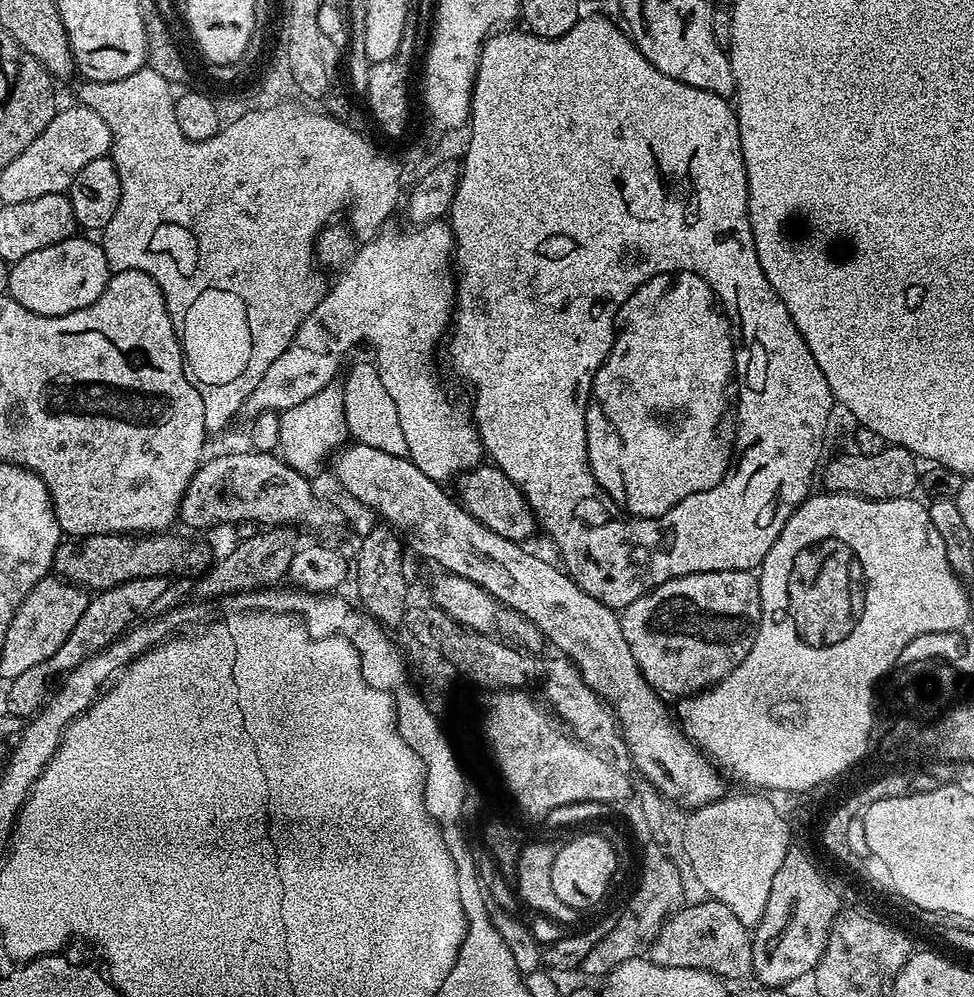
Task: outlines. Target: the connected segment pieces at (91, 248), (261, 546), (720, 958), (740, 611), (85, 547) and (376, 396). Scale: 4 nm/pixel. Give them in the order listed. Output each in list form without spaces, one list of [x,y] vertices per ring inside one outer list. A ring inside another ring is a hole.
[[[74,235],[15,261],[8,269],[7,295],[26,306],[26,310],[43,316],[61,316],[90,306],[108,285],[110,269],[103,247],[97,241],[95,244],[92,240],[83,240],[82,236]]]
[[[272,526],[267,530],[256,531],[260,532],[246,537],[233,552],[226,553],[221,560],[219,557],[199,577],[201,580],[196,584],[198,595],[223,598],[232,593],[248,592],[253,589],[270,589],[279,585],[288,576],[288,571],[297,559],[296,536],[292,533],[295,531],[288,526]],[[282,578],[283,580],[280,580]]]
[[[712,899],[679,909],[674,924],[675,920],[677,937],[671,930],[658,934],[650,949],[652,963],[667,968],[701,968],[729,981],[753,971],[752,940],[748,937],[751,936],[750,929],[735,917],[733,910]]]
[[[751,571],[742,572],[695,572],[689,576],[679,576],[673,580],[667,580],[665,584],[659,584],[653,592],[646,593],[642,598],[630,602],[619,613],[620,625],[624,631],[624,642],[630,646],[630,652],[638,662],[645,678],[658,690],[668,692],[684,692],[680,694],[699,694],[712,685],[726,679],[740,663],[750,654],[750,646],[754,646],[756,634],[760,631],[760,615],[762,614],[762,598],[760,597],[759,579]]]
[[[113,534],[110,536],[86,536],[83,538],[73,539],[71,542],[61,543],[60,547],[57,548],[54,558],[52,559],[52,568],[54,569],[55,575],[61,580],[67,580],[69,585],[75,586],[81,590],[89,590],[93,593],[101,592],[106,588],[116,587],[120,583],[130,582],[132,579],[150,578],[151,576],[162,576],[171,577],[171,572],[196,572],[199,573],[201,570],[207,569],[209,565],[213,563],[214,555],[204,544],[195,544],[192,540],[183,540],[180,536],[172,536],[173,534]]]
[[[356,364],[348,372],[342,383],[344,394],[344,413],[348,435],[357,444],[374,446],[382,454],[407,457],[406,434],[402,434],[402,422],[398,414],[398,406],[394,406],[394,398],[390,398],[390,390],[382,386],[382,378],[377,365]]]

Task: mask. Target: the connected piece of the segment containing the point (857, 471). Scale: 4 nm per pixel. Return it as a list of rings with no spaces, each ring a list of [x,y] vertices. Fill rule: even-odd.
[[[886,446],[882,450],[882,454],[866,454],[862,456],[855,450],[849,452],[849,456],[836,456],[829,464],[827,461],[823,465],[823,487],[827,491],[861,496],[867,500],[897,500],[898,498],[911,497],[915,493],[912,491],[918,488],[921,483],[922,472],[921,469],[916,469],[918,460],[910,450]]]

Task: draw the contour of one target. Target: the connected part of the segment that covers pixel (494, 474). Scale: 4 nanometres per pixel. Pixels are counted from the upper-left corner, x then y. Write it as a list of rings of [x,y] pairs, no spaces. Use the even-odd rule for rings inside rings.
[[[482,464],[461,473],[457,479],[459,503],[467,512],[482,522],[503,540],[516,543],[527,543],[535,532],[538,532],[538,521],[535,512],[529,505],[524,492],[500,468],[492,464]]]

